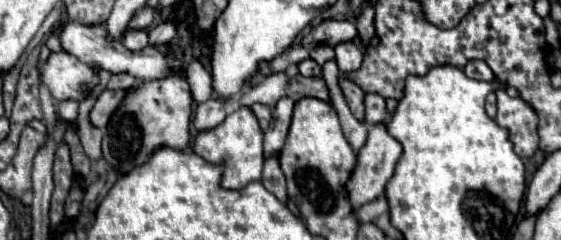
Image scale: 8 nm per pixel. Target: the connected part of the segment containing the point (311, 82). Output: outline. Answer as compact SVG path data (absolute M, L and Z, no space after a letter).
M297 76L289 78L287 84L289 94L301 94L301 96L313 96L319 100L329 100L329 90L323 82L323 78L301 78L301 84L297 84Z

